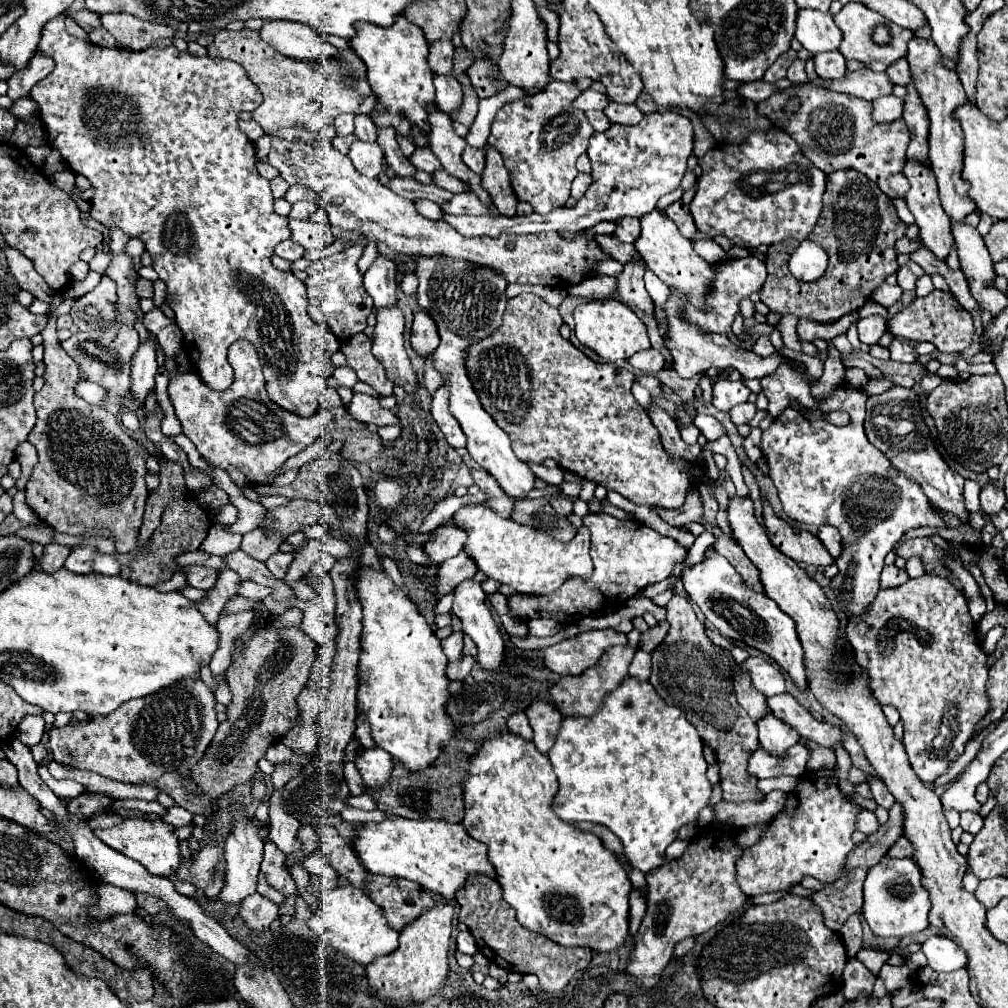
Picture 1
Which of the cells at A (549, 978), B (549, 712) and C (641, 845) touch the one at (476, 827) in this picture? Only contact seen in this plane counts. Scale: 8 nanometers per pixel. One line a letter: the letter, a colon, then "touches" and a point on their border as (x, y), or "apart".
A: touches (534, 931)
B: touches (538, 749)
C: touches (556, 793)

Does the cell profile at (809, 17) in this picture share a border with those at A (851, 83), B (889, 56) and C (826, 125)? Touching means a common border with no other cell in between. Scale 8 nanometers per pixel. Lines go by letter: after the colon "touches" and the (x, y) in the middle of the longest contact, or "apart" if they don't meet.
A: apart
B: touches (840, 30)
C: apart

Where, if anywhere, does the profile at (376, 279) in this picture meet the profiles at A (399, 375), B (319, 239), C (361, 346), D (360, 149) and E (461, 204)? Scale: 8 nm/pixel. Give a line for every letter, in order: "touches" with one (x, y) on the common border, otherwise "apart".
A: touches (386, 306)
B: apart
C: apart
D: apart
E: apart

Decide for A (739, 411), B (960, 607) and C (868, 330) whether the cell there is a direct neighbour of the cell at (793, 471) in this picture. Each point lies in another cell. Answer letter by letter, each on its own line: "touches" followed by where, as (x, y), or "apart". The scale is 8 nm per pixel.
A: apart
B: touches (867, 606)
C: apart

